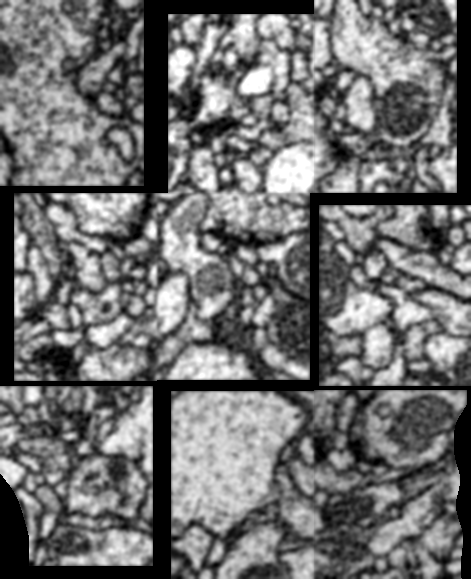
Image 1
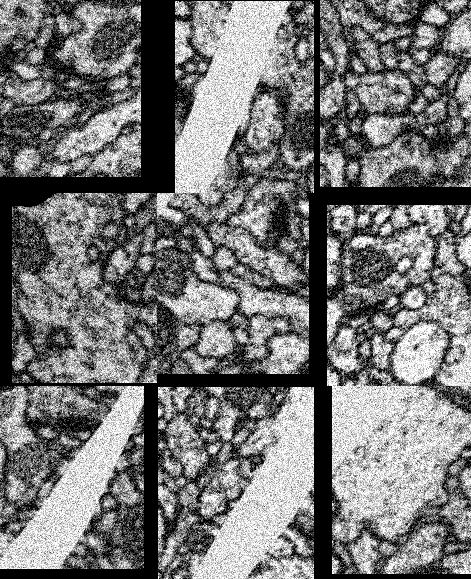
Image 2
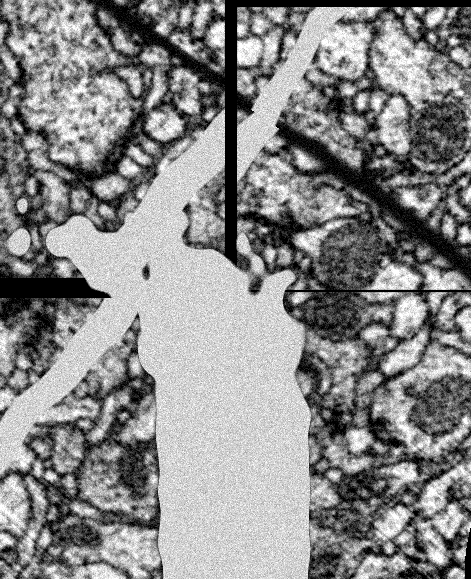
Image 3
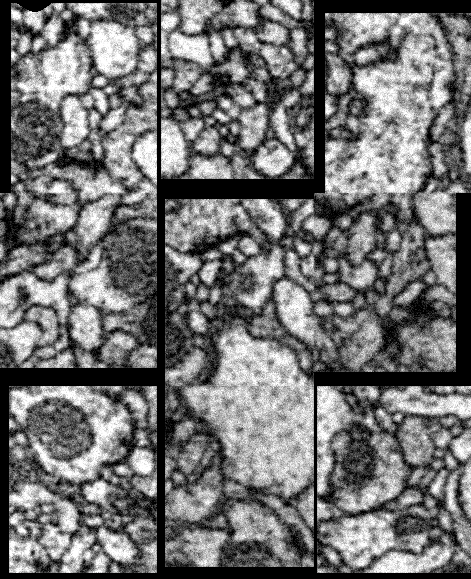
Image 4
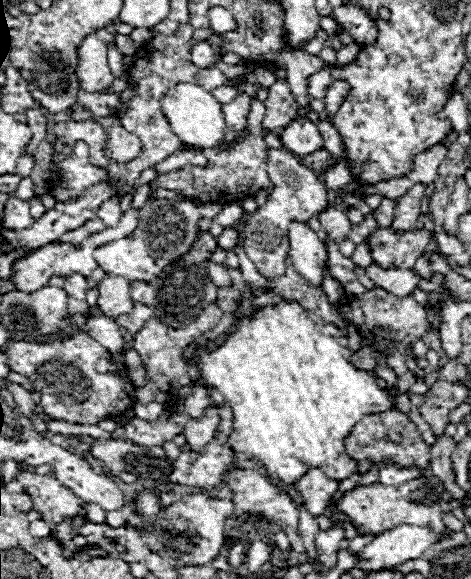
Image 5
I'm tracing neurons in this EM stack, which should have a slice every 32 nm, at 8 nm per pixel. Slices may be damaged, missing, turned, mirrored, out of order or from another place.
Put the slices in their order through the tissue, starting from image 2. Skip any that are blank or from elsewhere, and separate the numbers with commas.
2, 5, 1, 3, 4

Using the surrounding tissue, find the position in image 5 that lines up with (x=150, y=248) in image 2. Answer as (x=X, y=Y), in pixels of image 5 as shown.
(x=323, y=12)

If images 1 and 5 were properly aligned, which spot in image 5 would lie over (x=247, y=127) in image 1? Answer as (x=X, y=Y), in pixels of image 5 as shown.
(x=234, y=64)

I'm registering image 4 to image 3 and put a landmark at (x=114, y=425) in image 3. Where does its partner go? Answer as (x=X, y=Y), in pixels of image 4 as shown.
(x=371, y=417)

